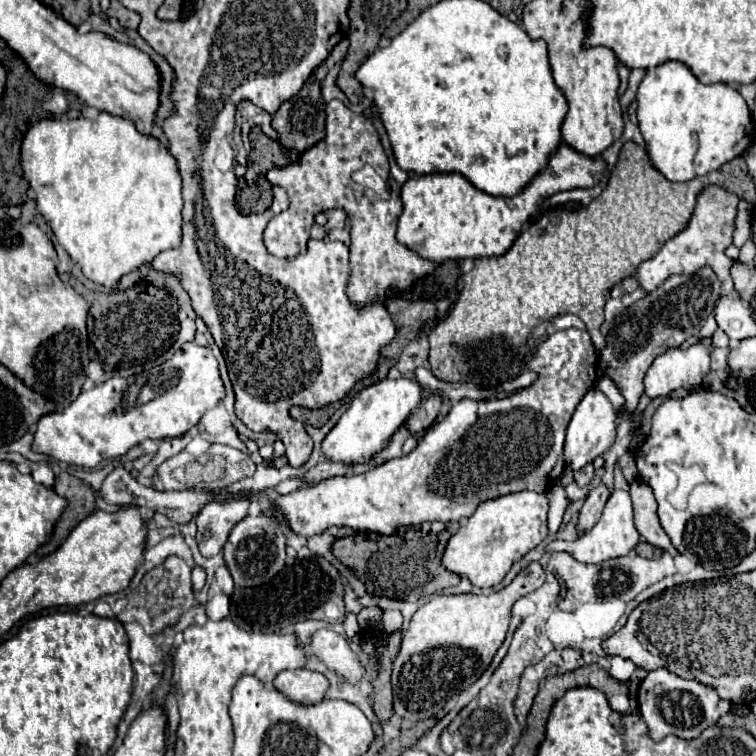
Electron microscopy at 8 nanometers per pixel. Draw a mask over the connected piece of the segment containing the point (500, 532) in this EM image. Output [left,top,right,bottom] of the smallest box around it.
[442,492,548,588]

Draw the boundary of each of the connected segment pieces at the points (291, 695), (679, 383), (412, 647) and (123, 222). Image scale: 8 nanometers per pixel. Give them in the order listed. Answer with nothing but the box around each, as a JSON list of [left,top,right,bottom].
[[274,668,328,704],[644,338,712,398],[394,562,544,722],[22,112,182,288]]

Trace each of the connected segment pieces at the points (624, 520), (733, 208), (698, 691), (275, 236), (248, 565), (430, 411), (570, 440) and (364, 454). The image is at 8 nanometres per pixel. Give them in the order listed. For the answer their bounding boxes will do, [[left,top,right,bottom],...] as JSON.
[[552,490,640,564],[636,186,738,296],[638,668,732,740],[264,100,438,308],[222,514,286,588],[408,394,442,434],[564,388,618,470],[322,378,422,464]]

